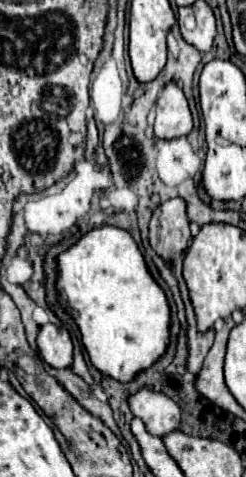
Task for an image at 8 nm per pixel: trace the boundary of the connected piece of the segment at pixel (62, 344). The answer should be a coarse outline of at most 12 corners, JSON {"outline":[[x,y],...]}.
{"outline":[[46,324],[38,352],[52,368],[72,366],[68,330]]}

